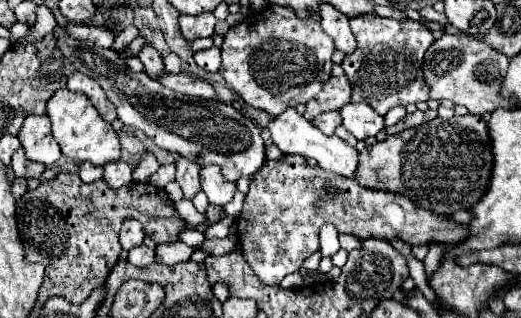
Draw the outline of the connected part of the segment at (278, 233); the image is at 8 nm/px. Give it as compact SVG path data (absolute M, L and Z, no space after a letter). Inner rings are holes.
M286 154L280 160L268 160L258 174L250 180L250 192L244 200L244 208L236 220L238 242L242 242L242 254L254 274L264 284L280 284L282 278L290 272L298 272L302 262L318 250L318 232L322 224L332 222L340 234L352 234L356 238L382 238L382 240L402 240L410 246L428 244L432 240L444 240L448 244L456 244L466 238L468 230L462 224L454 224L444 220L440 214L428 212L412 204L412 200L404 194L380 192L360 186L354 178L344 178L334 172L326 172L320 166L308 166L306 158L300 154Z

